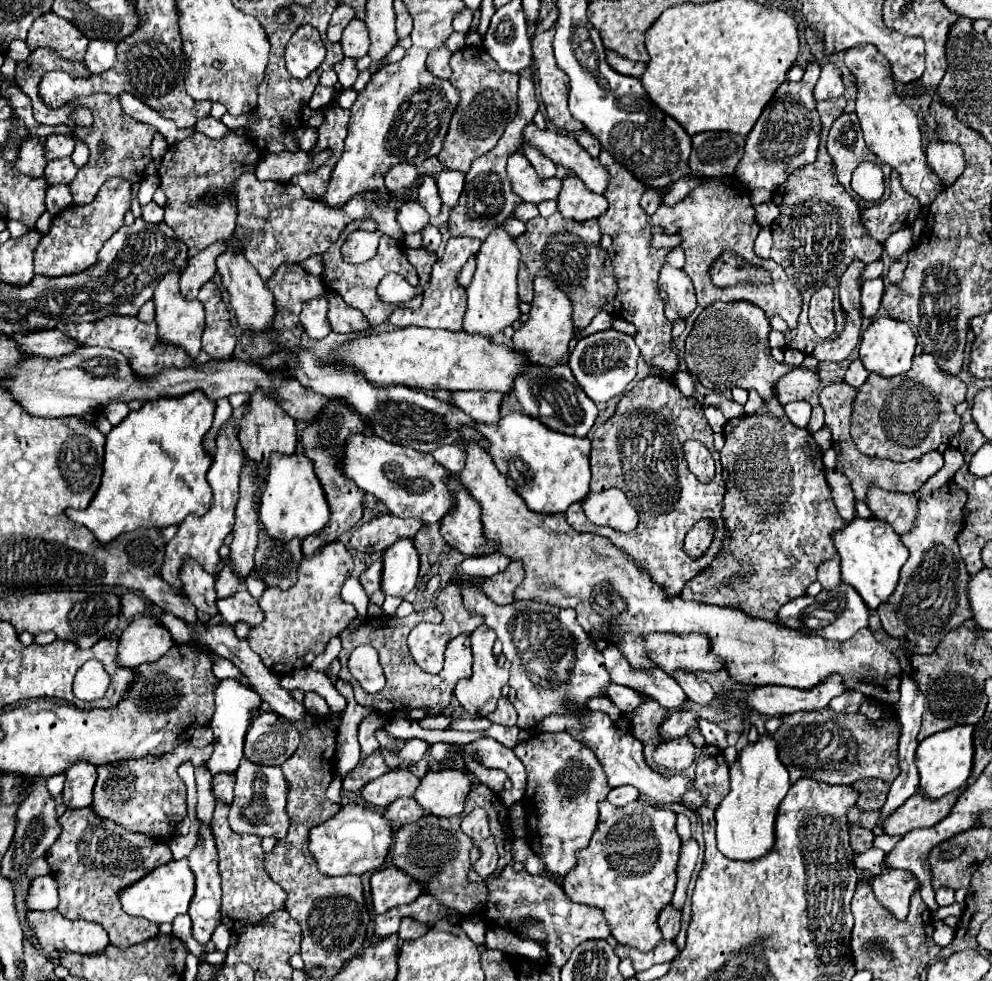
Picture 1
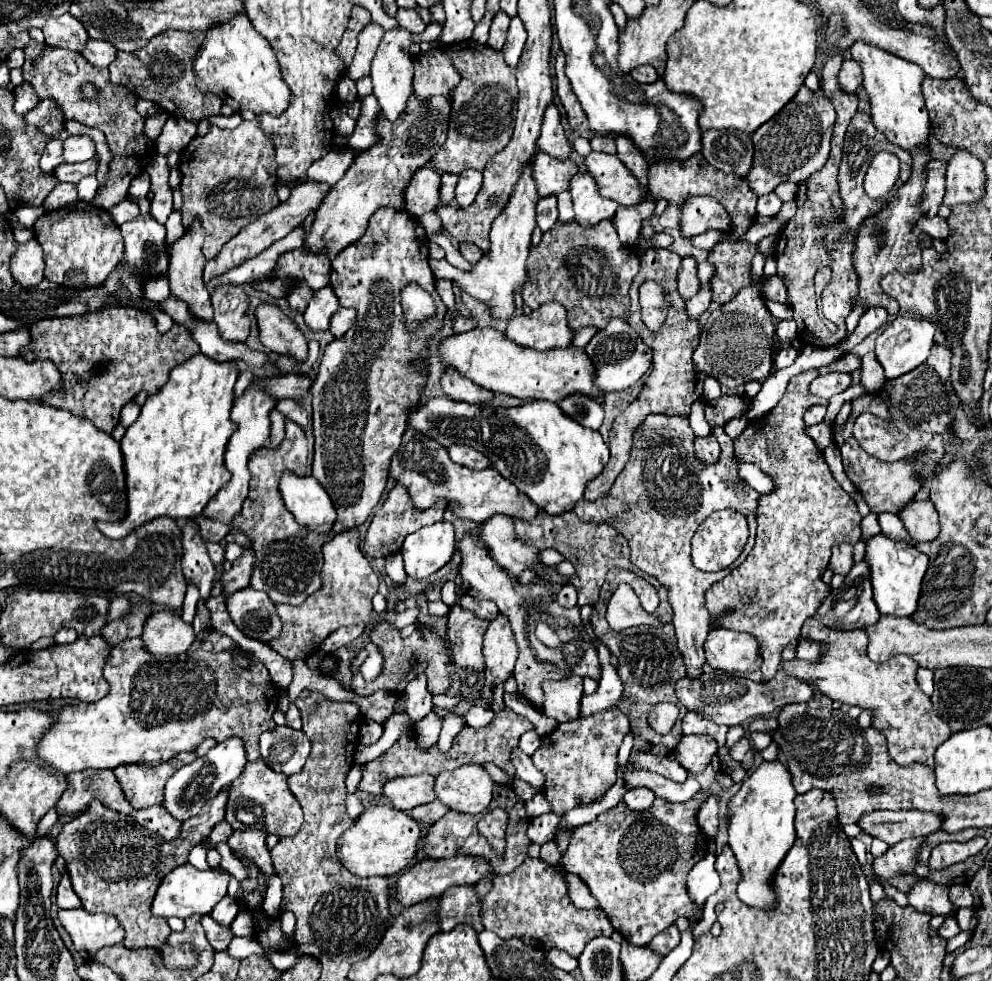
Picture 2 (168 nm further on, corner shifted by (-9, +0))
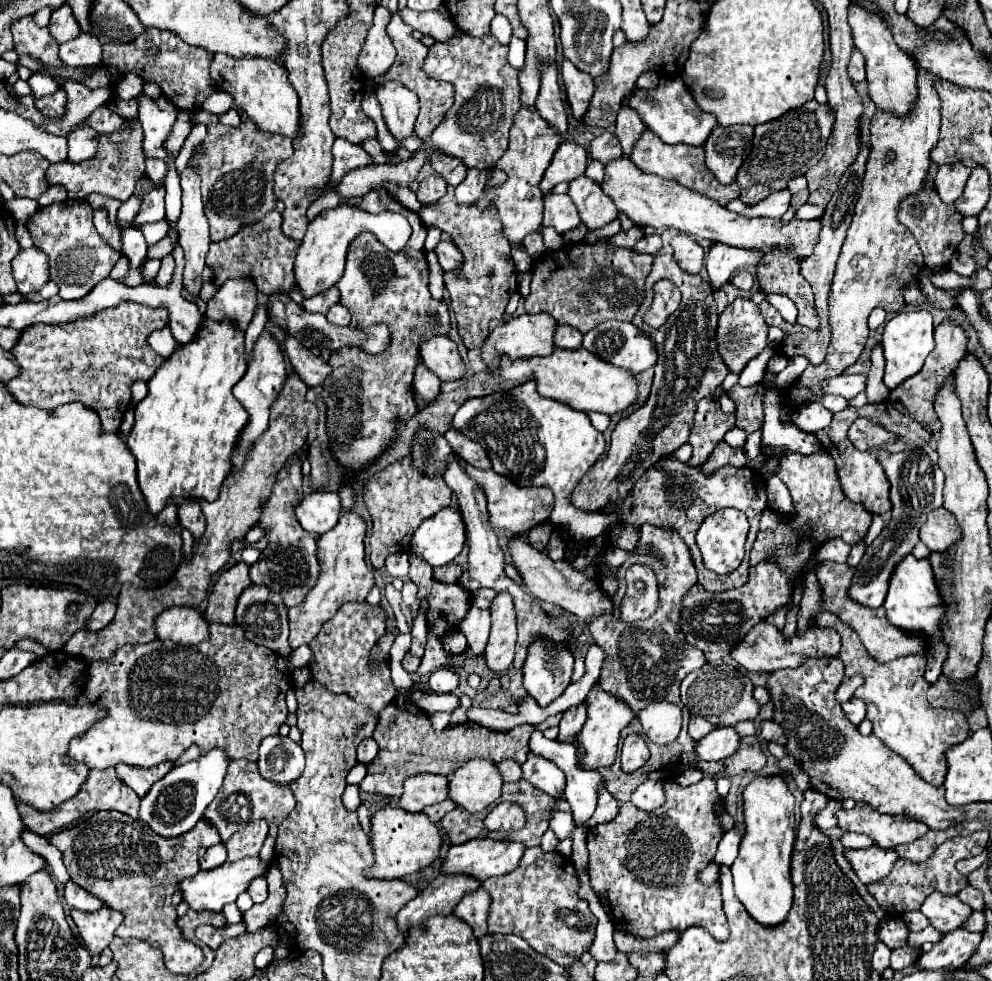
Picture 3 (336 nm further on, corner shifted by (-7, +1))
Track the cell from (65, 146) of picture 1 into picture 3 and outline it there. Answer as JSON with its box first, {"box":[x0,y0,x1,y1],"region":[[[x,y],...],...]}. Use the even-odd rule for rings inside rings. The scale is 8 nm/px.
{"box":[67,126,99,162],"region":[[[79,126],[69,132],[67,140],[69,140],[69,158],[67,160],[69,162],[83,162],[83,160],[95,156],[99,134],[93,128]]]}

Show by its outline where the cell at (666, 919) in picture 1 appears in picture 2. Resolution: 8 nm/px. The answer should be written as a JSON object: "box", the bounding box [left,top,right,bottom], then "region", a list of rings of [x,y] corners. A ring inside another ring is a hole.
{"box":[649,925,679,955],"region":[[[677,925],[675,927],[669,927],[669,929],[665,929],[663,933],[659,933],[659,935],[655,935],[651,941],[649,941],[649,949],[653,951],[653,953],[657,953],[657,955],[669,955],[677,945],[679,945],[679,929],[677,929]]]}

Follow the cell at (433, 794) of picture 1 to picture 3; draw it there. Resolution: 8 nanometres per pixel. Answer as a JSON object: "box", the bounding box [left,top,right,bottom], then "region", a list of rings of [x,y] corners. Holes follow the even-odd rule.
{"box":[449,760,501,812],"region":[[[469,760],[449,776],[449,798],[467,812],[481,812],[501,796],[501,774],[491,760]]]}

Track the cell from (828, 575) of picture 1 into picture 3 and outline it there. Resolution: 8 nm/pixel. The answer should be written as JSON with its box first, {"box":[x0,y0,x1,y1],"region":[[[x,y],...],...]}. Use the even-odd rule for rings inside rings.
{"box":[817,538,851,562],"region":[[[833,538],[829,542],[825,542],[819,552],[817,552],[817,558],[819,562],[847,562],[847,556],[849,556],[849,550],[851,546],[847,542],[843,542],[841,538]]]}

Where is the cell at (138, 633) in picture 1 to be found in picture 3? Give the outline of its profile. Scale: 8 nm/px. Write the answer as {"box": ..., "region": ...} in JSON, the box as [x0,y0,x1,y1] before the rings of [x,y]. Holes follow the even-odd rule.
{"box":[155,606,209,644],"region":[[[177,606],[177,608],[167,608],[155,618],[155,634],[159,640],[171,640],[175,644],[199,644],[203,638],[209,636],[207,630],[207,620],[191,606]]]}

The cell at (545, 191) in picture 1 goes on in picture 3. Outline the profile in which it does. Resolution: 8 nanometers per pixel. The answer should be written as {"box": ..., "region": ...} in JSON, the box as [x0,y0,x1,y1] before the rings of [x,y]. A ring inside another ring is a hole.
{"box":[541,140,587,192],"region":[[[563,140],[559,144],[559,148],[553,154],[553,160],[549,164],[549,168],[543,174],[541,180],[541,190],[549,192],[551,188],[555,188],[559,182],[571,182],[575,180],[579,174],[583,174],[587,168],[587,152],[585,148],[581,148],[575,142]]]}

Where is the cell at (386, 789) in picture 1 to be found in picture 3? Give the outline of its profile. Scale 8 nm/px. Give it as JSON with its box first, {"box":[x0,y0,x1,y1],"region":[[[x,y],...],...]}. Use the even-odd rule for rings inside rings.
{"box":[399,774,447,812],"region":[[[415,774],[403,784],[399,806],[407,812],[421,812],[429,804],[447,798],[447,778],[431,774]]]}

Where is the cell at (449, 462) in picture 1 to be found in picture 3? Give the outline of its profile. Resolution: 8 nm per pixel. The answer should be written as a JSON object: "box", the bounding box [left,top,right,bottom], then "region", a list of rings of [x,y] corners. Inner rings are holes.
{"box":[445,430,491,470],"region":[[[447,430],[445,432],[445,438],[449,442],[449,446],[453,448],[453,452],[463,458],[467,464],[475,466],[475,468],[481,468],[481,470],[487,470],[491,468],[491,462],[485,454],[485,450],[481,448],[481,444],[469,440],[469,438],[463,438],[461,432],[455,432],[455,430]]]}

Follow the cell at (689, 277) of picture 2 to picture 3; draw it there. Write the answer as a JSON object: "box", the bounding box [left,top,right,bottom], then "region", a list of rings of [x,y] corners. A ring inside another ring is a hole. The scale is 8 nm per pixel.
{"box":[671,234,703,274],"region":[[[679,234],[671,240],[671,246],[679,268],[687,274],[699,274],[703,266],[703,248],[697,244],[697,240],[687,234]]]}

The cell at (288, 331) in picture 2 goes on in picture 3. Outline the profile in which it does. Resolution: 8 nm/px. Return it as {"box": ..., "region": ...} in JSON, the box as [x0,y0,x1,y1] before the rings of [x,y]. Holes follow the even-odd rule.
{"box":[283,336,331,386],"region":[[[295,336],[285,338],[283,342],[285,346],[285,354],[289,358],[289,364],[293,366],[293,372],[307,384],[307,386],[317,386],[323,384],[323,380],[327,378],[327,374],[331,372],[331,368],[327,366],[325,360],[321,360],[319,356],[311,354],[309,348],[305,348]]]}

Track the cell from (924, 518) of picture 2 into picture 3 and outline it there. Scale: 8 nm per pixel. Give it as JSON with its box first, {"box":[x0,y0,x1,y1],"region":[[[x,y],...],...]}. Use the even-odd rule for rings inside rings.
{"box":[919,508,961,552],"region":[[[945,508],[933,510],[919,530],[919,540],[931,552],[943,552],[961,538],[961,528],[957,526],[955,516],[951,516]]]}

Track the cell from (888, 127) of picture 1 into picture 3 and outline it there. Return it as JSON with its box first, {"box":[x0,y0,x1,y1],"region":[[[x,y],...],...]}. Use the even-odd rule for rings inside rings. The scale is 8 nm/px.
{"box":[849,4,919,118],"region":[[[855,4],[849,6],[849,26],[853,34],[855,48],[865,56],[865,70],[867,70],[867,86],[869,96],[875,106],[883,112],[893,114],[895,118],[907,118],[907,114],[915,108],[917,102],[917,80],[919,72],[911,56],[907,56],[899,46],[893,42],[893,36],[883,18],[871,14]]]}

